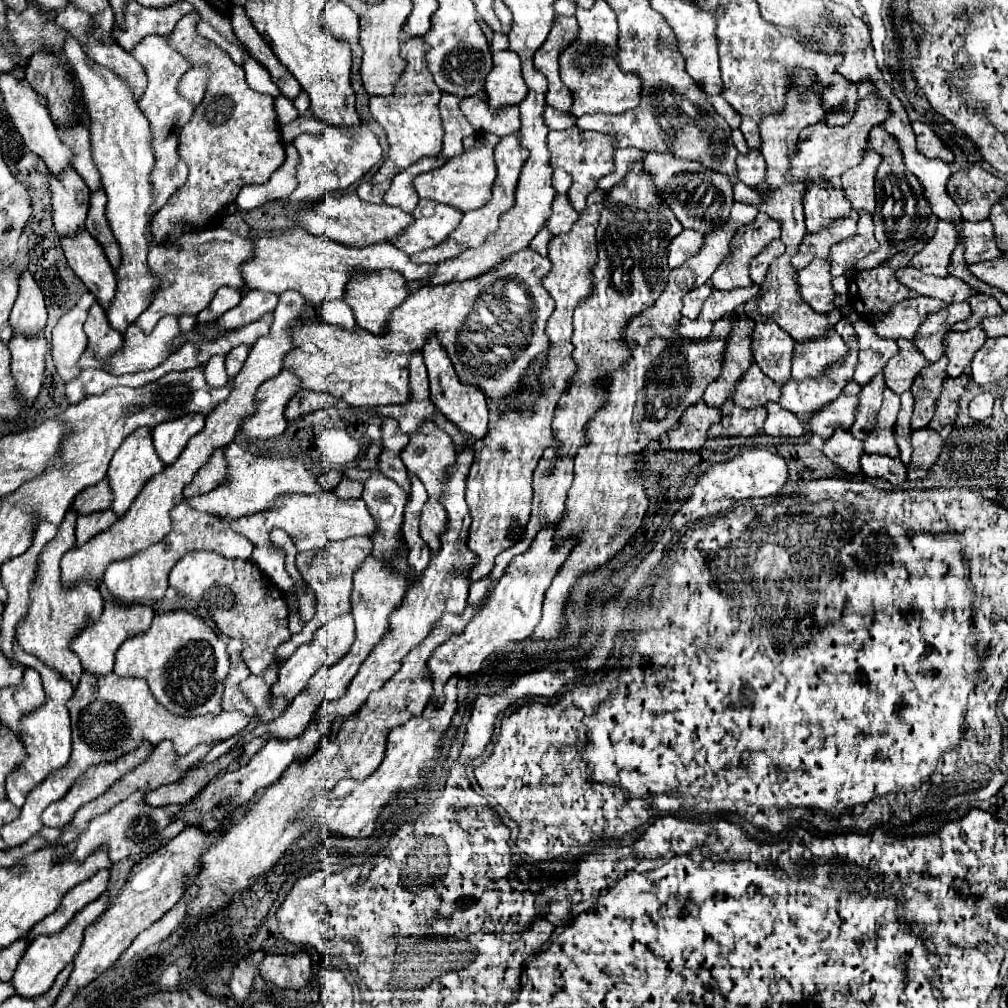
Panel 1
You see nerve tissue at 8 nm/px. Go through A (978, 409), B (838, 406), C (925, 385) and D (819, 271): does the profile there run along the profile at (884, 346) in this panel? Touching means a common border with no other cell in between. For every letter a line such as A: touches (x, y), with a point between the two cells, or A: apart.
A: apart
B: touches (857, 383)
C: apart
D: apart

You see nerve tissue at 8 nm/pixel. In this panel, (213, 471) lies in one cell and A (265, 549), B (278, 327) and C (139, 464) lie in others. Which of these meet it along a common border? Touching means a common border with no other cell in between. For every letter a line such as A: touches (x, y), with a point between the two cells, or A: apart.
A: apart
B: touches (198, 470)
C: apart

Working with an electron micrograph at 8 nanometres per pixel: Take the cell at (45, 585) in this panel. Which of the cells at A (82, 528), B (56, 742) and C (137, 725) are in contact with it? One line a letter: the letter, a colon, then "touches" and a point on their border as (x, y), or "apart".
A: touches (74, 531)
B: touches (44, 664)
C: touches (79, 681)

